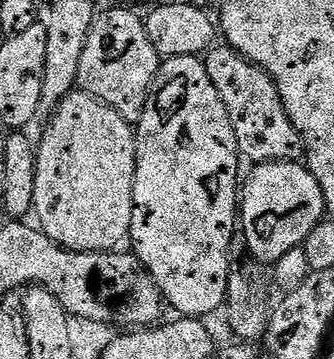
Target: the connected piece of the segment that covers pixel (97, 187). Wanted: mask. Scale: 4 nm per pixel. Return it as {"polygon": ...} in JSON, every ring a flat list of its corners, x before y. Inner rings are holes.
{"polygon":[[73,91,64,98,55,108,52,122,44,133,44,138,38,141,36,150,36,182,34,183,34,217,37,217,39,228,54,243,58,243,63,249,69,249,71,253,110,253,121,248,120,245,129,240,132,232,132,188,136,182,136,135,133,126,118,111,114,111,109,105,104,105,97,97,92,97,83,91]]}

